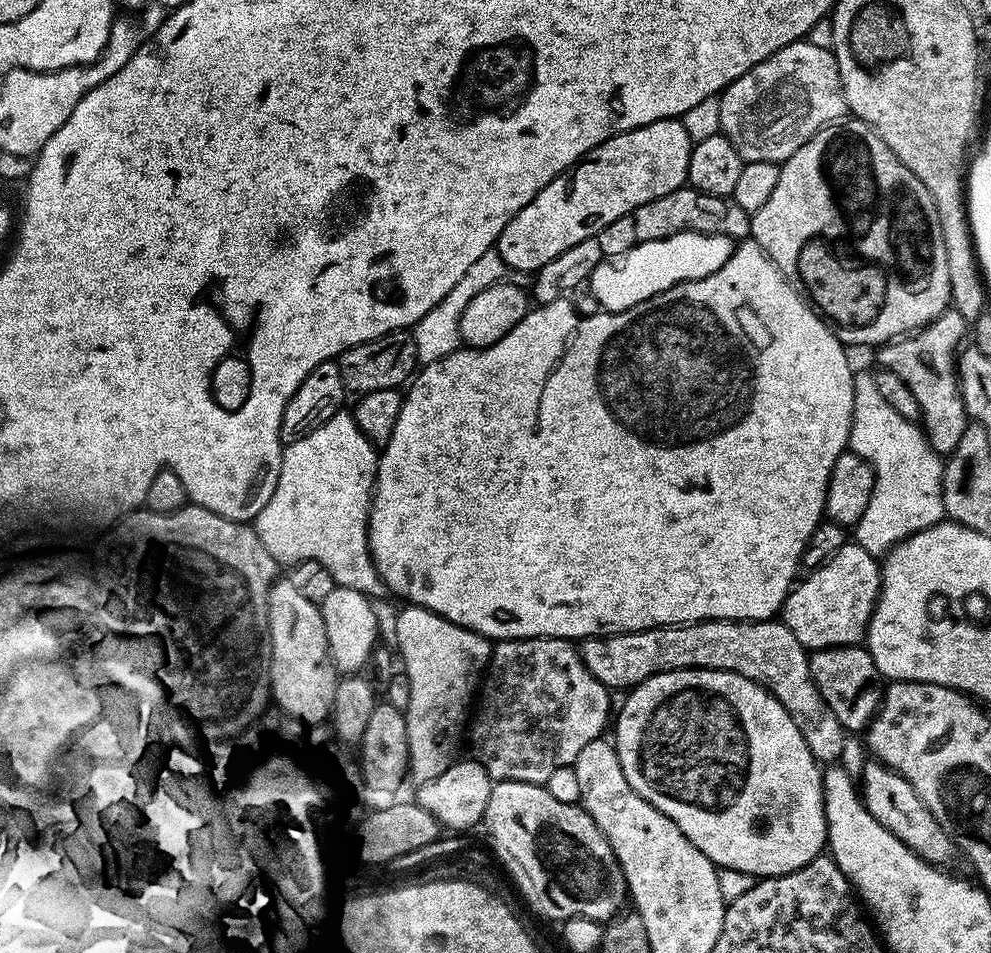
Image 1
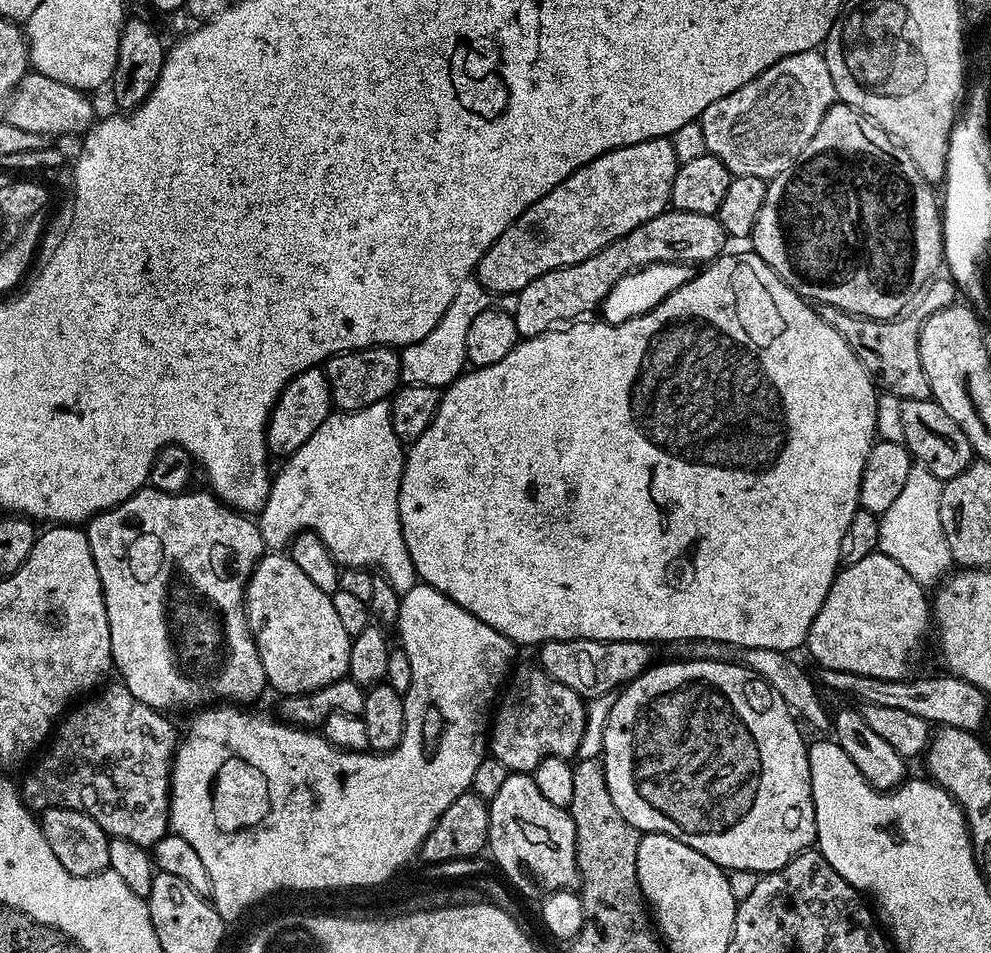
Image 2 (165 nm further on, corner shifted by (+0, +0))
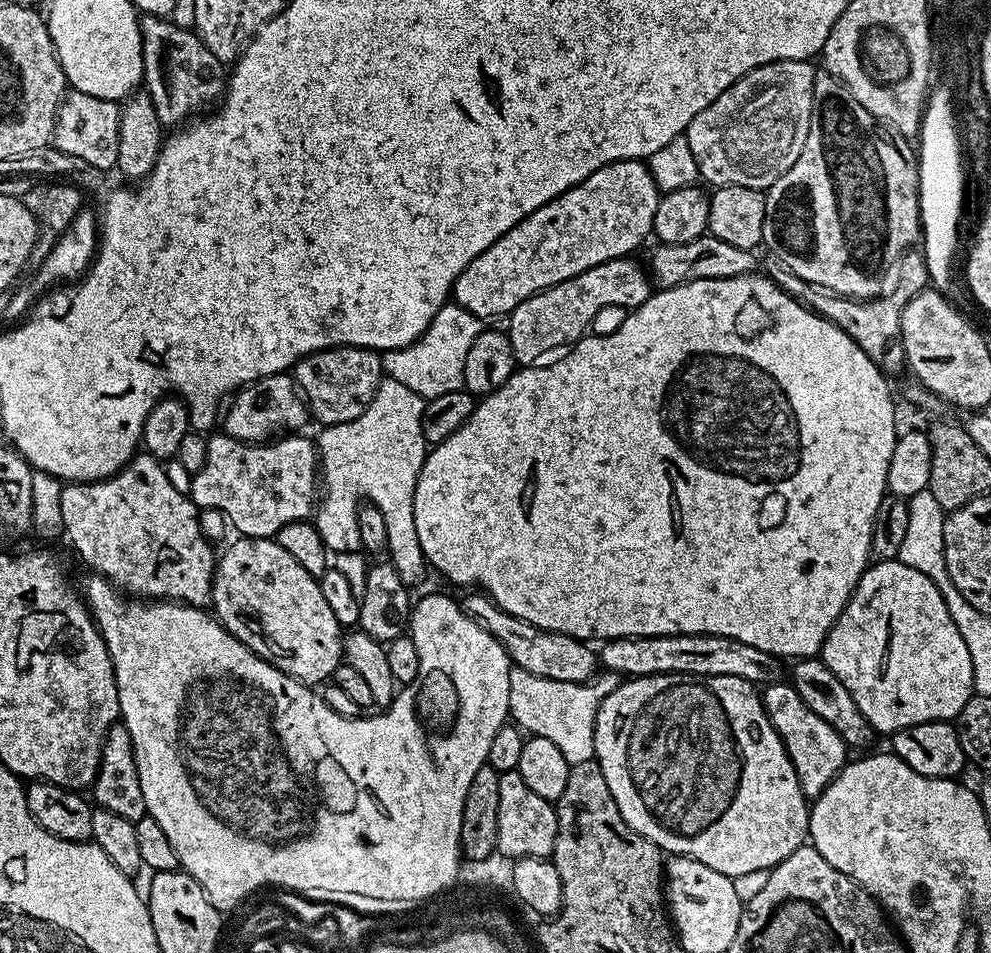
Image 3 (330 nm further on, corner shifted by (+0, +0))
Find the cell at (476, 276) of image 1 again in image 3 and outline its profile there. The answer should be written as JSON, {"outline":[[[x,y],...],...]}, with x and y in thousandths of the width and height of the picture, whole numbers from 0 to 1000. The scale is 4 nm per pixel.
{"outline":[[[459,317],[447,319],[438,329],[434,342],[418,359],[405,365],[396,365],[386,370],[388,396],[398,401],[406,401],[406,405],[418,409],[418,413],[427,420],[442,418],[442,413],[454,413],[468,407],[468,389],[470,388],[470,370],[478,355],[486,346],[485,333],[474,329]]]}

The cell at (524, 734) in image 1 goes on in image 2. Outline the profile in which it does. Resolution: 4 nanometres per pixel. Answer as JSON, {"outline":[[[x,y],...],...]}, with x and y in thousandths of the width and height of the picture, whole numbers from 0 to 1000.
{"outline":[[[537,695],[523,701],[514,708],[494,756],[494,791],[503,800],[507,800],[507,804],[511,804],[514,811],[536,812],[551,795],[577,795],[584,790],[587,770],[591,766],[593,745],[590,731],[575,724],[575,720],[567,720],[567,716],[555,711],[555,707],[551,707],[544,696]]]}

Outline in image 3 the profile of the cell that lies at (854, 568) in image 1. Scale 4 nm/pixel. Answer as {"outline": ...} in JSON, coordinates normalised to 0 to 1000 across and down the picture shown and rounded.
{"outline":[[[908,587],[889,588],[873,596],[866,615],[860,620],[860,626],[854,632],[850,644],[842,653],[840,660],[834,665],[831,677],[827,679],[826,692],[830,693],[831,698],[858,724],[858,732],[866,737],[866,745],[870,745],[870,753],[878,758],[881,769],[899,770],[909,768],[918,762],[926,762],[934,758],[954,758],[964,757],[965,751],[975,741],[975,737],[983,729],[983,699],[979,695],[979,682],[975,682],[975,674],[971,665],[967,665],[967,657],[963,657],[963,648],[959,648],[959,640],[955,640],[955,632],[951,632],[951,623],[934,602],[926,602],[926,598],[918,598]]]}

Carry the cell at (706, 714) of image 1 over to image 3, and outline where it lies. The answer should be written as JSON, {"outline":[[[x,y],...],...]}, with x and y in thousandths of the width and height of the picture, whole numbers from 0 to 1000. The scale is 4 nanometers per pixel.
{"outline":[[[668,707],[631,712],[610,732],[603,745],[599,762],[599,787],[601,788],[599,796],[607,804],[607,812],[612,812],[612,825],[616,825],[616,833],[620,833],[620,842],[624,842],[628,858],[644,875],[663,886],[671,895],[695,898],[704,905],[712,905],[716,913],[725,913],[725,917],[742,921],[749,917],[757,917],[761,913],[775,915],[789,906],[794,898],[801,896],[801,892],[812,889],[816,880],[817,844],[805,821],[801,800],[797,800],[797,791],[793,791],[793,783],[785,766],[773,749],[768,723],[749,711]]]}

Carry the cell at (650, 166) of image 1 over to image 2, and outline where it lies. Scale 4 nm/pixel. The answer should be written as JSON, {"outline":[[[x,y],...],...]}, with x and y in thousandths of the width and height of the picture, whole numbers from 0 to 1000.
{"outline":[[[665,143],[659,147],[649,147],[636,153],[621,155],[612,162],[607,162],[603,166],[599,166],[594,172],[588,172],[579,183],[575,183],[575,187],[571,187],[559,199],[555,199],[555,204],[551,204],[546,210],[539,212],[539,216],[532,218],[532,220],[497,254],[494,258],[494,262],[490,262],[490,267],[486,267],[486,271],[480,277],[478,286],[479,294],[481,294],[493,308],[501,308],[501,306],[520,308],[528,304],[535,296],[539,296],[539,292],[543,292],[555,283],[563,283],[567,279],[579,279],[583,275],[595,271],[595,267],[603,267],[603,262],[616,258],[616,254],[620,254],[624,250],[636,246],[636,241],[648,237],[648,233],[656,233],[656,229],[668,225],[675,217],[678,209],[678,196],[680,195],[680,183],[682,182],[683,175],[684,169],[680,162],[680,153],[678,152],[677,146],[669,143]]]}

